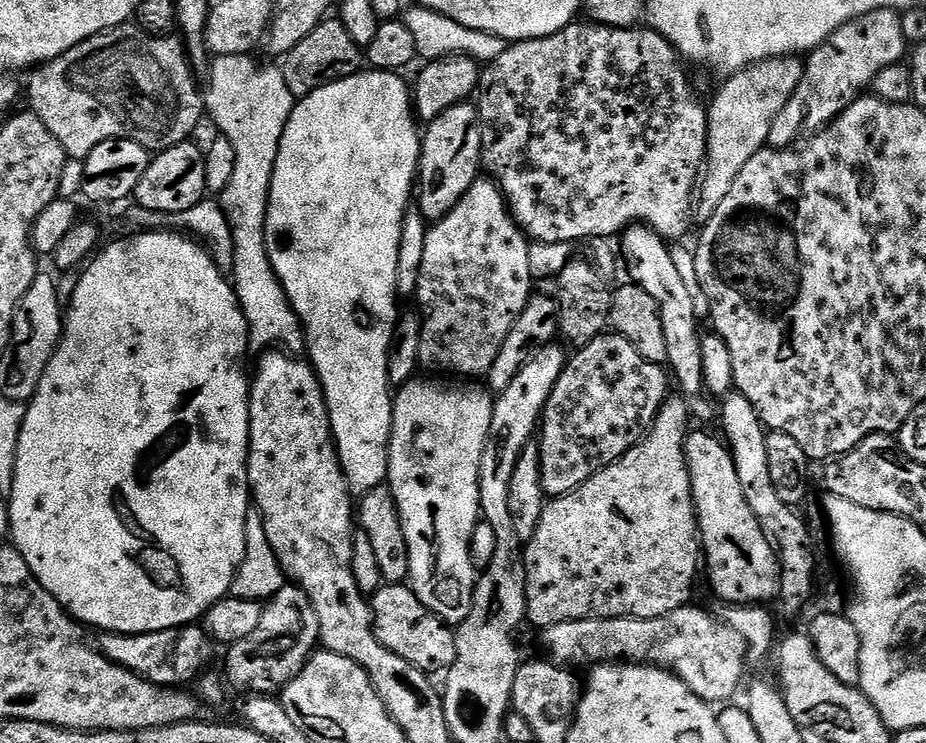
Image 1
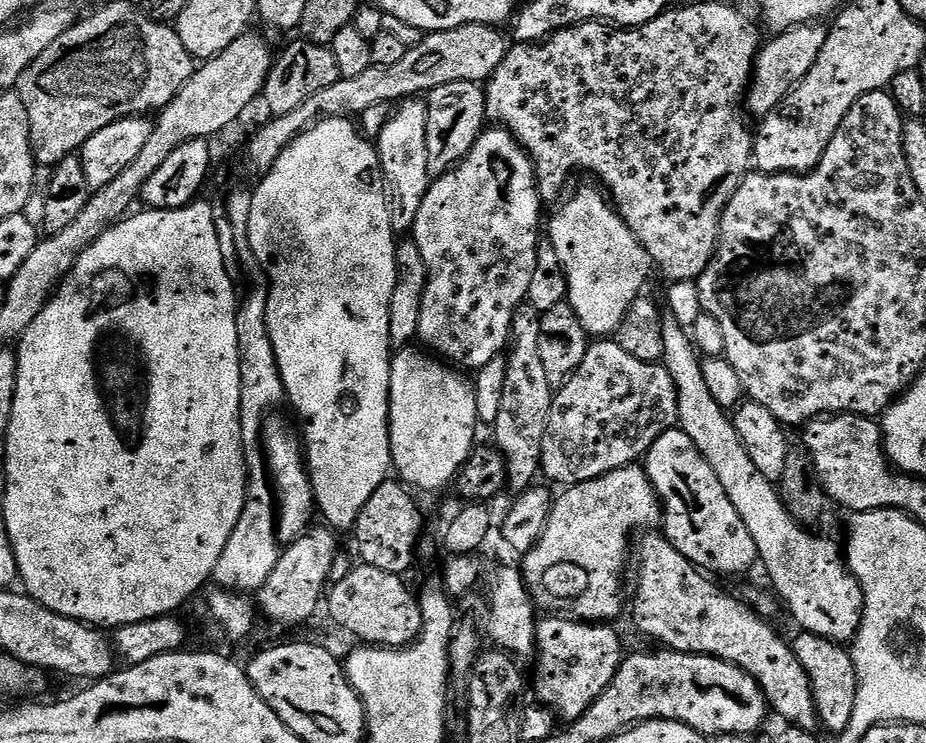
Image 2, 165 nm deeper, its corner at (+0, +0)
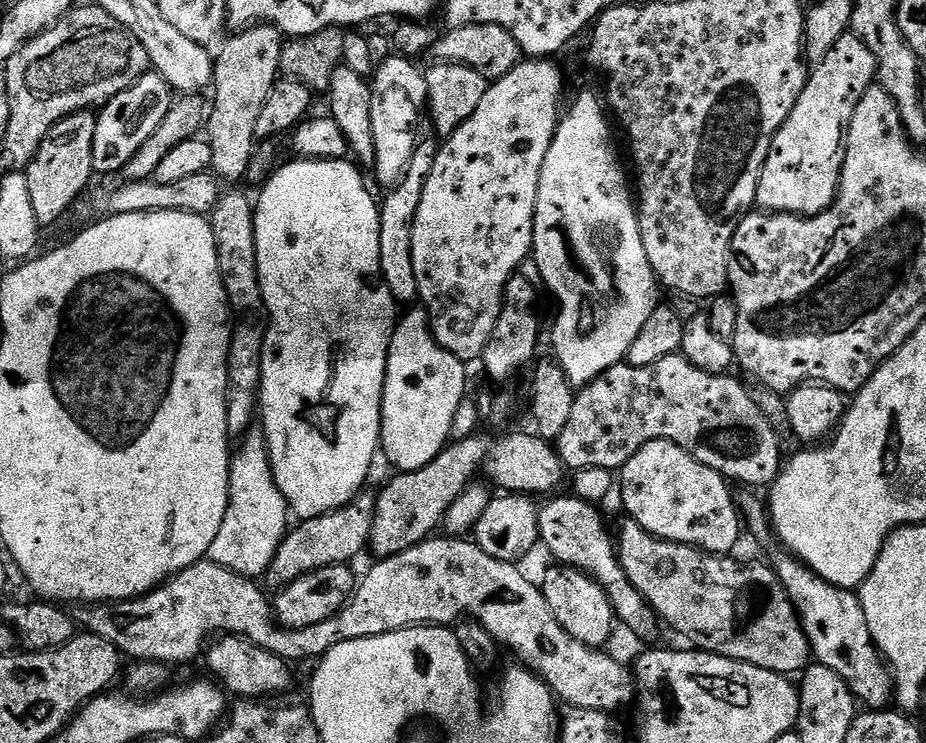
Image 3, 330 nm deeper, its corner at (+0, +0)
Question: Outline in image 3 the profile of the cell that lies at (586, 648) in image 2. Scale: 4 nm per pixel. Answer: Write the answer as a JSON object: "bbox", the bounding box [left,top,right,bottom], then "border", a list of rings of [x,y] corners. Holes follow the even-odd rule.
{"bbox":[542,566,617,646],"border":[[[552,566],[542,579],[542,591],[554,618],[576,640],[589,646],[604,646],[612,636],[612,627],[617,627],[616,612],[612,608],[606,590],[587,572],[567,566]]]}

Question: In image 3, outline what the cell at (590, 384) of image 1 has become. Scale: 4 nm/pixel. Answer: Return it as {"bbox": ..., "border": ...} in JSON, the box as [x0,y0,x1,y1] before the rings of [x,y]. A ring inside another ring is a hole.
{"bbox":[558,354,782,485],"border":[[[683,354],[662,358],[662,362],[654,362],[654,366],[636,368],[627,362],[618,363],[579,389],[574,398],[574,410],[570,410],[570,422],[566,422],[566,430],[562,430],[560,435],[558,451],[560,461],[568,470],[620,470],[638,450],[642,450],[642,446],[652,440],[674,442],[693,453],[703,464],[711,466],[715,472],[721,472],[729,481],[737,480],[740,484],[771,485],[782,467],[779,438],[751,398],[749,389],[743,388],[732,374],[698,370],[698,366],[691,364]]]}

